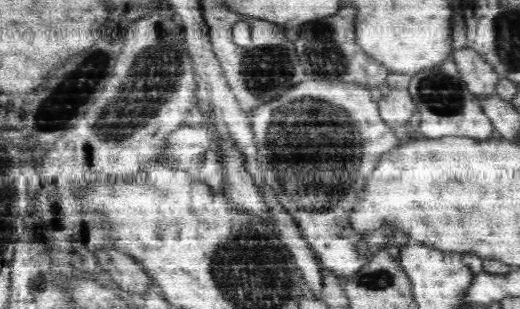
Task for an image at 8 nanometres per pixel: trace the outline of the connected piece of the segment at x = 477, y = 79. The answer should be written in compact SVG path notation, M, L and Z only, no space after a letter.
M465 48L455 50L451 56L458 61L459 72L469 92L481 101L489 101L498 95L499 73L479 53Z

